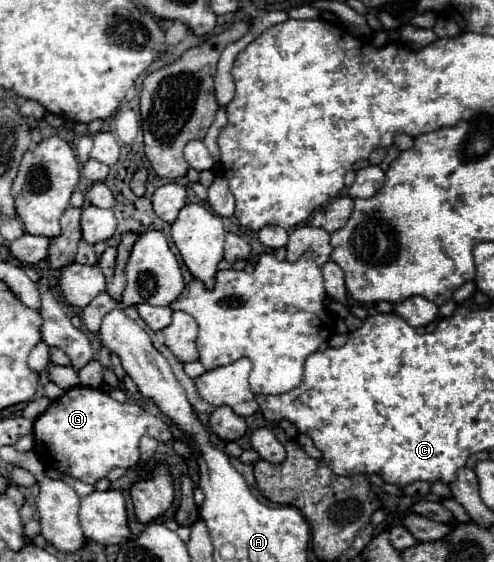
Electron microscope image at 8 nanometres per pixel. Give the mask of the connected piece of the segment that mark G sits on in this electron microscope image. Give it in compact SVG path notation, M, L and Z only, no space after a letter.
M78 385L70 391L66 391L60 399L52 401L50 407L46 409L46 413L36 419L36 423L34 423L34 439L36 439L34 451L46 469L58 469L66 475L74 475L76 479L80 479L84 483L96 483L98 479L106 477L106 473L112 467L128 469L128 467L136 465L136 461L140 459L140 455L138 455L140 441L138 439L142 435L150 435L158 441L172 441L172 433L170 433L166 421L162 421L160 417L146 413L136 403L118 403L106 391Z

